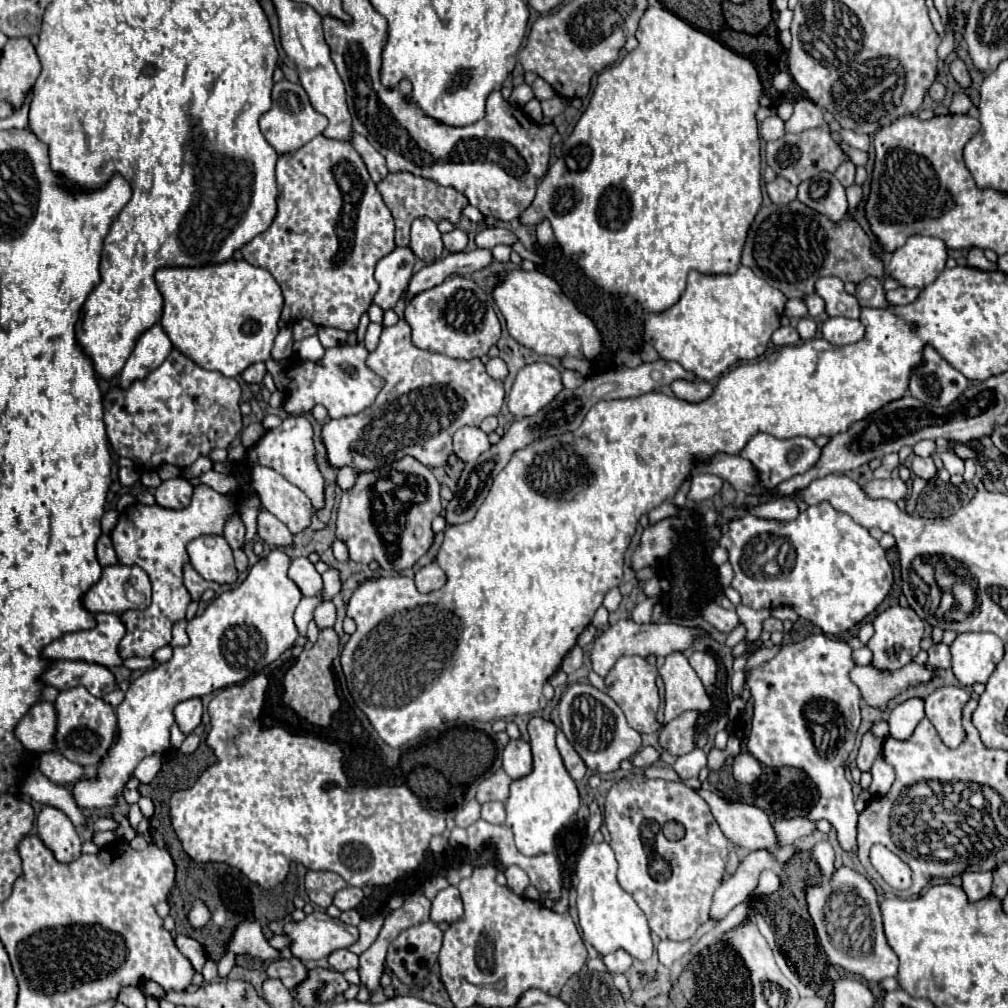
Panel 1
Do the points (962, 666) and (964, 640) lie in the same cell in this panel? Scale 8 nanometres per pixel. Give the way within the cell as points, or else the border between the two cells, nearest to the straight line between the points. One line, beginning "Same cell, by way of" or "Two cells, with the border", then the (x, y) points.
Same cell, by way of (973, 644)

